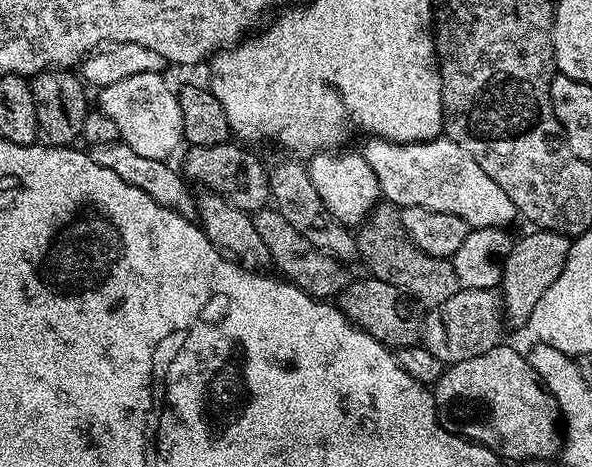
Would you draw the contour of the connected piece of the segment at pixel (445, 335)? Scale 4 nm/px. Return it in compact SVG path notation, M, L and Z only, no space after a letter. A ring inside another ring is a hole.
M464 288L453 294L438 308L432 308L421 320L421 344L444 366L465 362L465 358L483 356L489 350L500 347L505 329L503 301L498 291L486 288Z

